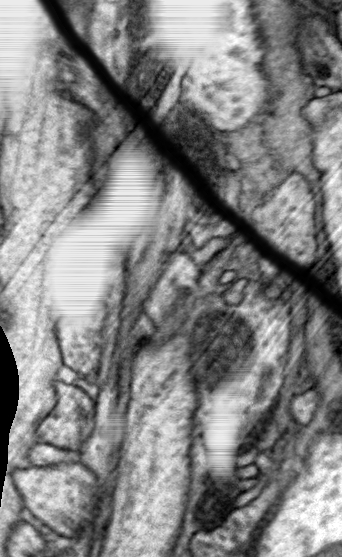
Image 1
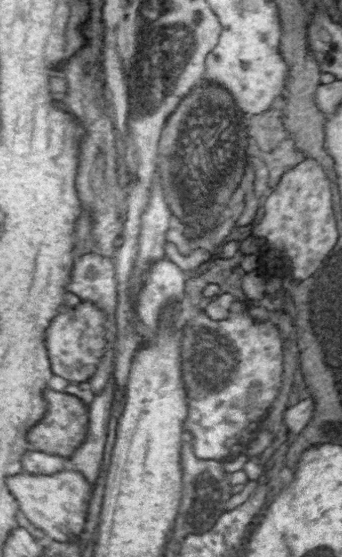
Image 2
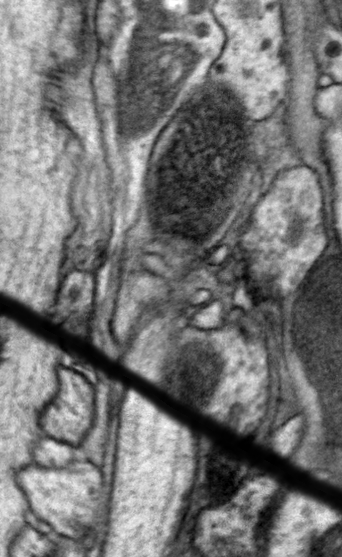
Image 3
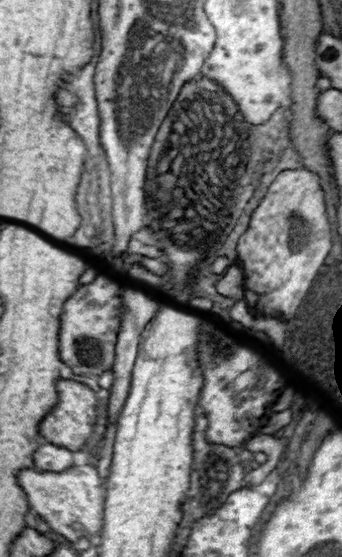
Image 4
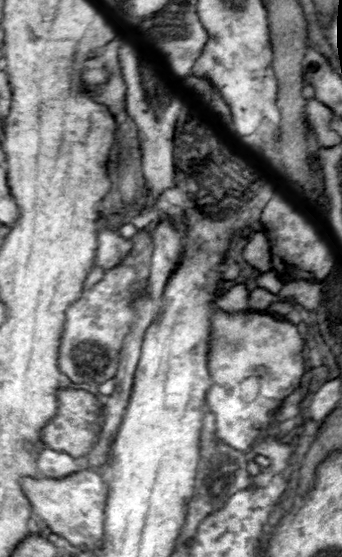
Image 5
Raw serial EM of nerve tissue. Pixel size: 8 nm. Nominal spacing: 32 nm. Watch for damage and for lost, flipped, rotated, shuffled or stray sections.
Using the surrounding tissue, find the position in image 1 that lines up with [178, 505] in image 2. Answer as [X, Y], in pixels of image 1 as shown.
[187, 500]

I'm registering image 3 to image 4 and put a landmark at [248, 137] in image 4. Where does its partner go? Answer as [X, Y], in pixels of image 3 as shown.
[253, 132]

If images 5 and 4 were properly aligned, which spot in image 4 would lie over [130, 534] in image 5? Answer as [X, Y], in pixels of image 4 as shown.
[128, 530]

